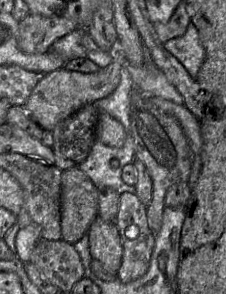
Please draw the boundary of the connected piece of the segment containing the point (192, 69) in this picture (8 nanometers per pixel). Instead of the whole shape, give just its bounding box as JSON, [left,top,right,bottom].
[163,22,206,79]

